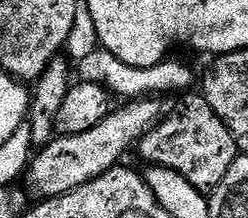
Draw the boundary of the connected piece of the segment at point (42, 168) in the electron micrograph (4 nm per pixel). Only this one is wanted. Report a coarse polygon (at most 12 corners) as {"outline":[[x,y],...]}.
{"outline":[[155,97],[124,102],[86,133],[30,160],[28,185],[56,199],[120,166],[164,118]]}

